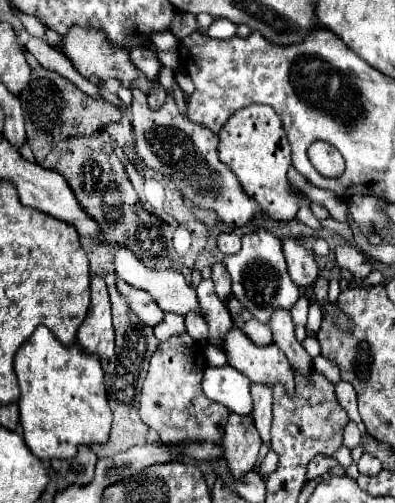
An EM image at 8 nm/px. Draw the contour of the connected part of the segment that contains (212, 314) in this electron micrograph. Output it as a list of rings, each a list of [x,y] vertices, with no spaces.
[[[203,279],[203,281],[197,285],[197,295],[199,295],[199,301],[201,301],[203,309],[207,311],[209,343],[213,343],[213,345],[217,345],[217,347],[221,349],[223,335],[233,327],[229,309],[227,309],[227,307],[221,303],[221,299],[217,297],[211,279]]]

